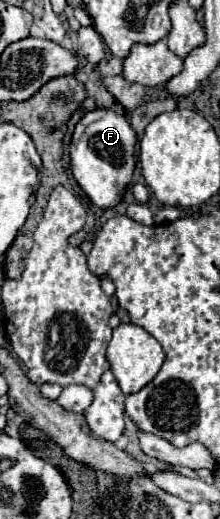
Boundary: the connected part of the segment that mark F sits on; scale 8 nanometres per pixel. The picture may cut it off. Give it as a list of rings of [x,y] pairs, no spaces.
[[[96,108],[86,112],[74,128],[70,140],[70,168],[76,182],[98,208],[112,208],[122,200],[124,188],[132,178],[136,160],[136,132],[126,114],[116,108]]]

